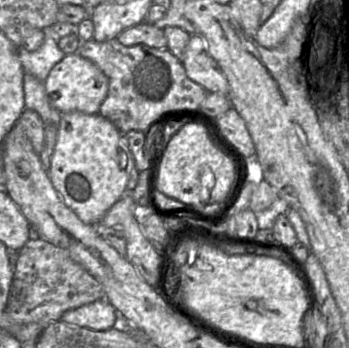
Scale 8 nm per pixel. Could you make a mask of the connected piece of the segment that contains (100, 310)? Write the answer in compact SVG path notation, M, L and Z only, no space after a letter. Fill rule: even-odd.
M104 294L102 299L65 311L60 321L72 326L105 331L113 328L116 321L116 311Z

